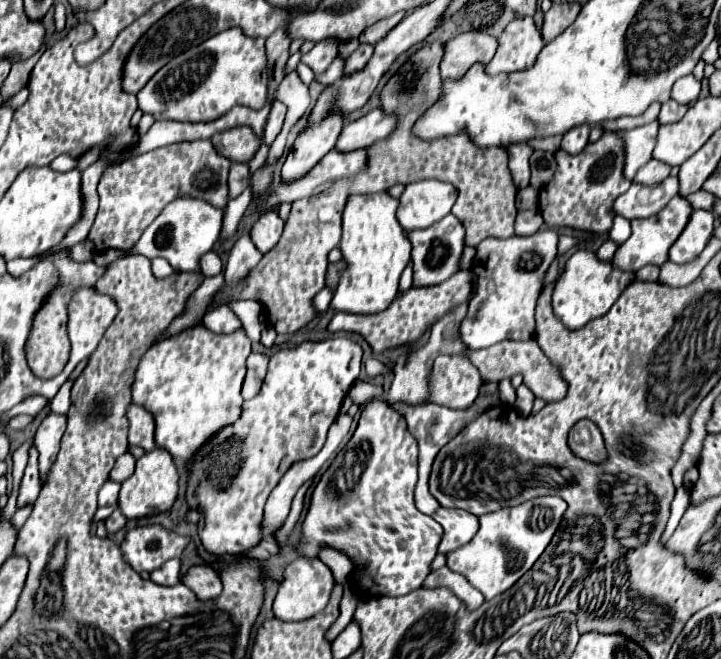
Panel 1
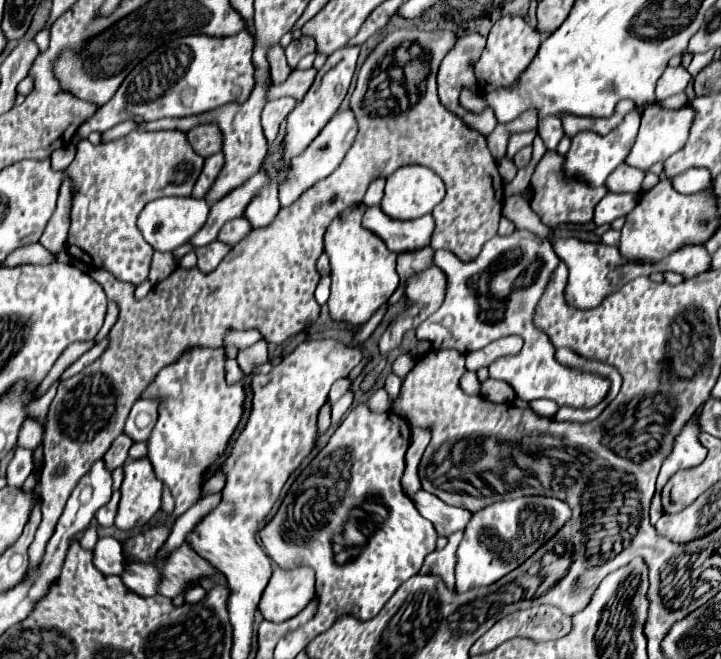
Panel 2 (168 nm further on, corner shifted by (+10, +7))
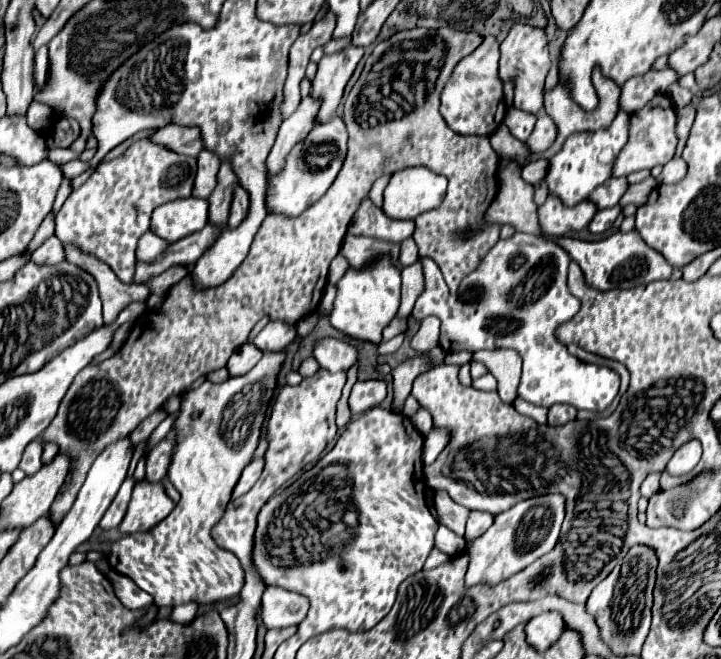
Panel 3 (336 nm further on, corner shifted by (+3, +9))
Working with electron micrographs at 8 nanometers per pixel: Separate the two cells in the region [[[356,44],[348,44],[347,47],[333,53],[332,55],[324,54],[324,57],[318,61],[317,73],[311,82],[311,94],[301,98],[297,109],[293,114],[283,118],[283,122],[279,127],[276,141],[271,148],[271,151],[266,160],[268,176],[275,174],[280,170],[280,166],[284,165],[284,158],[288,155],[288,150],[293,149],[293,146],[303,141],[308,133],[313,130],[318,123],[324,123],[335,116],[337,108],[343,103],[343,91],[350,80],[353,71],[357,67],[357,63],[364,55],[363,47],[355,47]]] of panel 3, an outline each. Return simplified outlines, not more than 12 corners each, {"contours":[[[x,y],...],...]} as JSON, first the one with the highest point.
{"contours":[[[348,44],[318,61],[310,94],[330,120],[364,48]],[[301,98],[283,118],[266,160],[268,176],[317,126],[320,98]]]}

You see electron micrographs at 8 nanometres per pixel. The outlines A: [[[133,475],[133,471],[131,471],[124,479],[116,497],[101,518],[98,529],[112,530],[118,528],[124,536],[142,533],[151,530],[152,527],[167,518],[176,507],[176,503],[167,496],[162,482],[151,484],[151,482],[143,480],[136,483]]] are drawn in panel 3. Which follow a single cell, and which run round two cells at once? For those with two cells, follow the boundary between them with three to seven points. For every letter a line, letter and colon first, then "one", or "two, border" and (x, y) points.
A: two, border (136, 483), (132, 488), (127, 508), (118, 527)

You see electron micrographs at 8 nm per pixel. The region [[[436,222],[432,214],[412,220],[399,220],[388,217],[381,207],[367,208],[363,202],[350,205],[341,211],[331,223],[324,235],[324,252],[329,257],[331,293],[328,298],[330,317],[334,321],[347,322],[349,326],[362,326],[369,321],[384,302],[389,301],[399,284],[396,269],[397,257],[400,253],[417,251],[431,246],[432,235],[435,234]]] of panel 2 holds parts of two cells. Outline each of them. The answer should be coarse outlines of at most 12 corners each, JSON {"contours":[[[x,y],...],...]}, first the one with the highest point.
{"contours":[[[367,205],[329,223],[327,302],[362,326],[399,284],[398,254],[363,226]],[[366,209],[363,226],[393,253],[431,246],[432,214],[412,220]]]}

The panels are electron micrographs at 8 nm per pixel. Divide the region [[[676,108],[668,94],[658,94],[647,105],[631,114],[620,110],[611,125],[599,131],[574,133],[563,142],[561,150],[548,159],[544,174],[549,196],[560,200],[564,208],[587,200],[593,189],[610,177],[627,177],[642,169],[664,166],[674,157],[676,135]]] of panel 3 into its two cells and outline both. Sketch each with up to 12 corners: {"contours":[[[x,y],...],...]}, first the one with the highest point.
{"contours":[[[658,94],[631,112],[612,176],[674,157],[676,108]],[[620,110],[599,131],[574,133],[548,159],[549,196],[564,208],[612,177],[628,140]]]}

